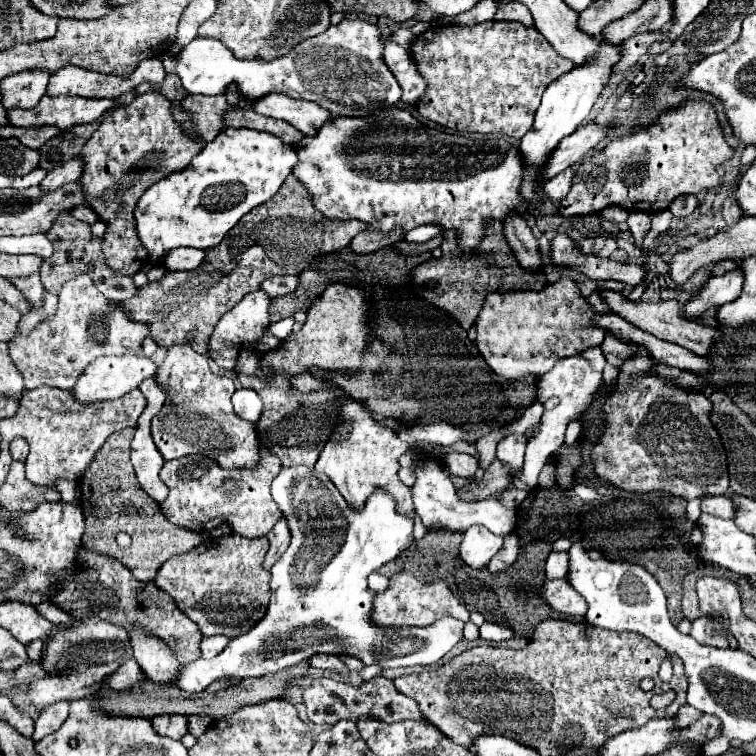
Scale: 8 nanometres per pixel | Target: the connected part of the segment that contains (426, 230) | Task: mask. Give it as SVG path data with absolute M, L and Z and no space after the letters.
M422 224L414 230L408 230L404 240L408 240L408 242L426 242L426 240L432 238L432 232L442 232L442 228L438 224Z

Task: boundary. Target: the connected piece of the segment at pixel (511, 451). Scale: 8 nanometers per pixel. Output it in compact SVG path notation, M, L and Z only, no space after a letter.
M524 434L506 436L506 438L498 444L498 460L510 464L512 470L518 472L518 470L522 468L522 456L524 456L526 442L528 442L528 440L526 440Z

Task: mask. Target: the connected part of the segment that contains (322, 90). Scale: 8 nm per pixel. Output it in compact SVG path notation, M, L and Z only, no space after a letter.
M356 16L344 18L342 22L330 26L326 32L302 40L288 56L262 62L262 60L238 60L228 48L222 48L220 42L210 38L194 38L190 46L182 50L182 56L170 56L162 54L160 60L166 68L166 74L178 74L188 94L204 94L204 96L220 96L228 92L230 84L236 84L238 98L244 102L258 102L262 96L268 96L272 92L286 94L294 100L310 100L328 110L332 116L352 116L352 118L364 118L378 110L390 108L400 102L400 84L396 82L394 74L384 62L384 44L386 38L380 32L380 26L376 22L368 22Z

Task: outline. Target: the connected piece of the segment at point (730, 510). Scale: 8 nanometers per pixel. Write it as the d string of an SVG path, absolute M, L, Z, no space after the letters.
M728 496L702 498L700 510L708 512L708 514L714 514L714 516L720 516L720 518L732 518L734 516L734 504Z

